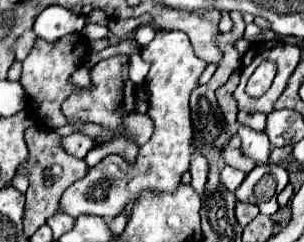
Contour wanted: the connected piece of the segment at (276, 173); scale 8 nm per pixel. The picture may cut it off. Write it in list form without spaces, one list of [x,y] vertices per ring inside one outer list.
[[[258,164],[252,172],[246,174],[246,180],[236,190],[240,202],[248,202],[260,208],[260,214],[274,214],[278,210],[276,196],[288,184],[288,172],[278,164]]]

